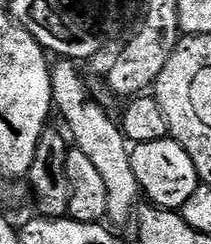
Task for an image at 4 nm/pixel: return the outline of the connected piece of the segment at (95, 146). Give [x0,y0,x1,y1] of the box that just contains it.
[51,60,141,227]

